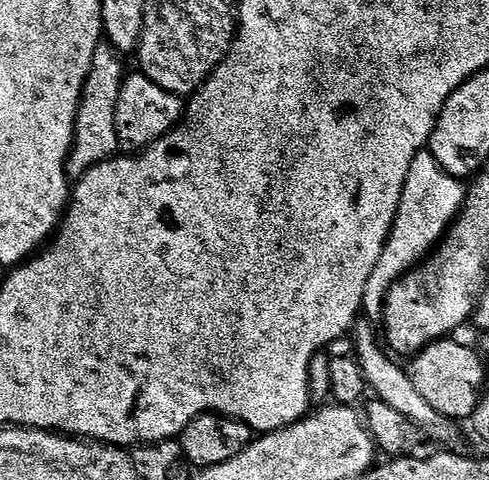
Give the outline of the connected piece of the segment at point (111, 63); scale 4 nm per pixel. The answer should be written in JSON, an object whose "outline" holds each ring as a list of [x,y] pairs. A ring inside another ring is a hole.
{"outline":[[[100,44],[95,50],[95,55],[91,61],[91,71],[87,74],[87,82],[83,86],[83,97],[79,99],[79,111],[75,116],[73,149],[67,155],[67,172],[72,179],[78,180],[83,178],[85,172],[89,172],[97,164],[116,157],[119,150],[117,128],[115,127],[115,109],[119,99],[119,90],[123,86],[123,79],[125,77],[125,69],[123,70],[123,66],[119,61],[121,61],[120,55],[110,45]]]}

